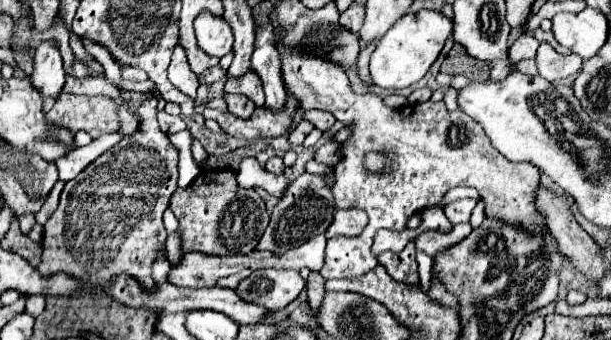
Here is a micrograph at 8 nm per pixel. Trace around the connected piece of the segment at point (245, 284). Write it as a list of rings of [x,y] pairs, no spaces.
[[[264,268],[254,270],[250,278],[244,278],[242,284],[238,284],[236,294],[266,310],[280,310],[298,298],[304,284],[306,280],[298,270]]]

